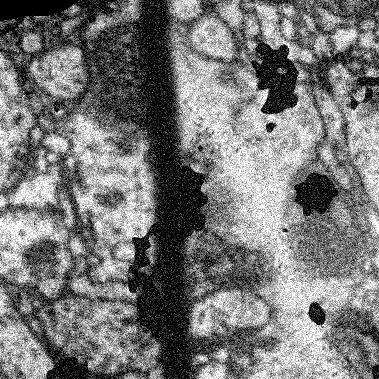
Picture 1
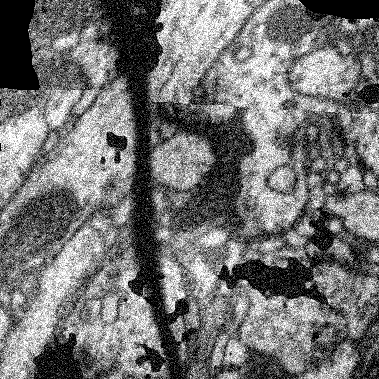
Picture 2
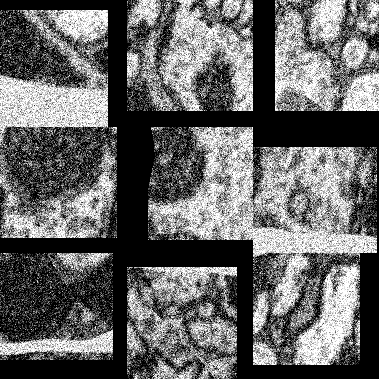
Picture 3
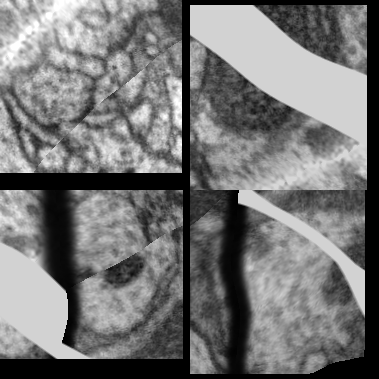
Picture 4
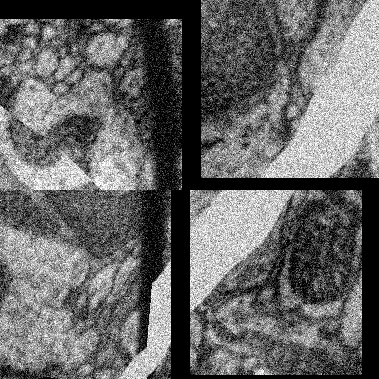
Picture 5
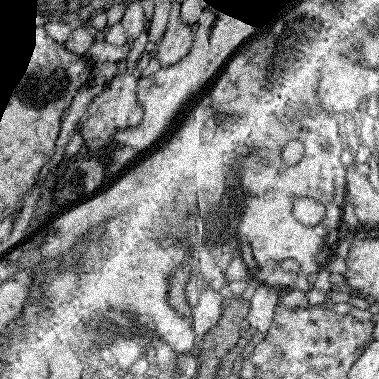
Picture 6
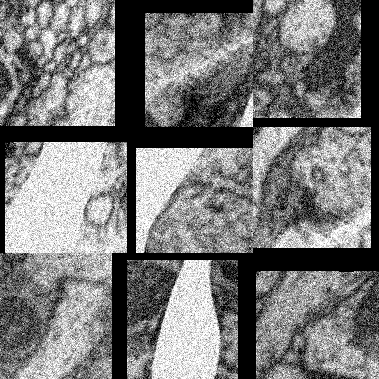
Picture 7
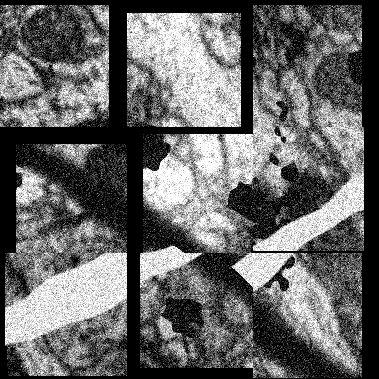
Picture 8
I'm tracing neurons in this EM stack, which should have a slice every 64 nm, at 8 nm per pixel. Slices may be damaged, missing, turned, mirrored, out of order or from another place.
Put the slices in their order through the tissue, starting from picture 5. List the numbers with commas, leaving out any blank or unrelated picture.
5, 3, 4, 1, 6, 7, 8, 2

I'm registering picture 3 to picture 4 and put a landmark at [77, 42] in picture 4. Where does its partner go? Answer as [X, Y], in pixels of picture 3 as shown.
[194, 285]

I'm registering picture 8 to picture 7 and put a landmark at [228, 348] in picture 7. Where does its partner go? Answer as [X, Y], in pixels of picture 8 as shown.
[17, 83]

